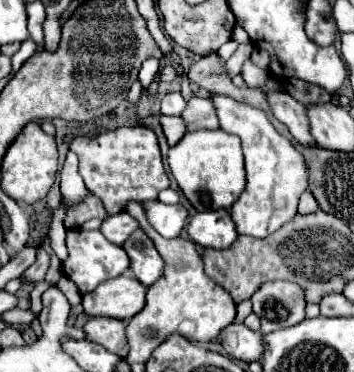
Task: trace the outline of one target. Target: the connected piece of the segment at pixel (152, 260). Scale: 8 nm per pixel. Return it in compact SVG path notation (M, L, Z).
M138 228L122 246L130 258L130 274L144 286L154 284L162 276L164 262L156 252L152 240Z

